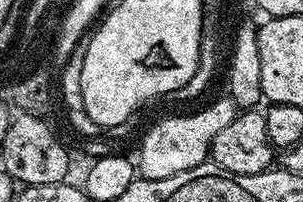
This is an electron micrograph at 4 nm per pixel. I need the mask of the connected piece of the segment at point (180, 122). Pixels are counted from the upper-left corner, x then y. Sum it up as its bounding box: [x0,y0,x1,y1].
[139,98,237,180]

